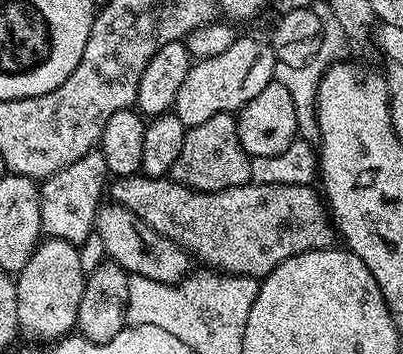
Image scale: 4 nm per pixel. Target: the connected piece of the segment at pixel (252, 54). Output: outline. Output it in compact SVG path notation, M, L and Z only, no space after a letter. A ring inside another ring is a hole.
M239 37L221 53L190 66L176 95L173 113L188 128L209 121L219 112L236 112L274 80L276 66L276 57L266 40Z

